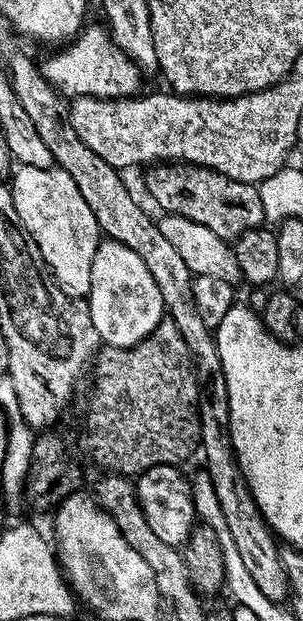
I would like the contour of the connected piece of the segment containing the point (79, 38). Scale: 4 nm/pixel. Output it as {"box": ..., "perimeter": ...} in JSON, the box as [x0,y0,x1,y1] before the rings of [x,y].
{"box":[40,25,142,99],"perimeter":[[[104,25],[89,26],[76,35],[75,40],[62,45],[45,63],[40,63],[43,77],[66,99],[132,98],[142,89],[138,63],[134,62],[113,40],[112,33]]]}

